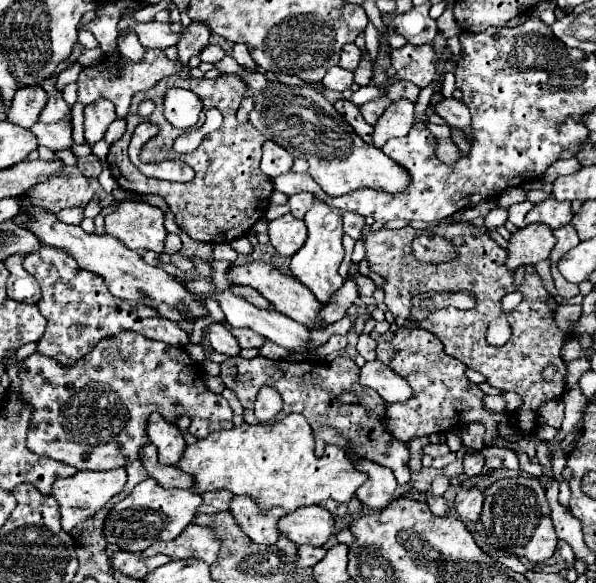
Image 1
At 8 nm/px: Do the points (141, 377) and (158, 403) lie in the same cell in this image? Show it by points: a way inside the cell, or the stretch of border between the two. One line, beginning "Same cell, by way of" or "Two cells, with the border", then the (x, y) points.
Same cell, by way of (153, 389)

